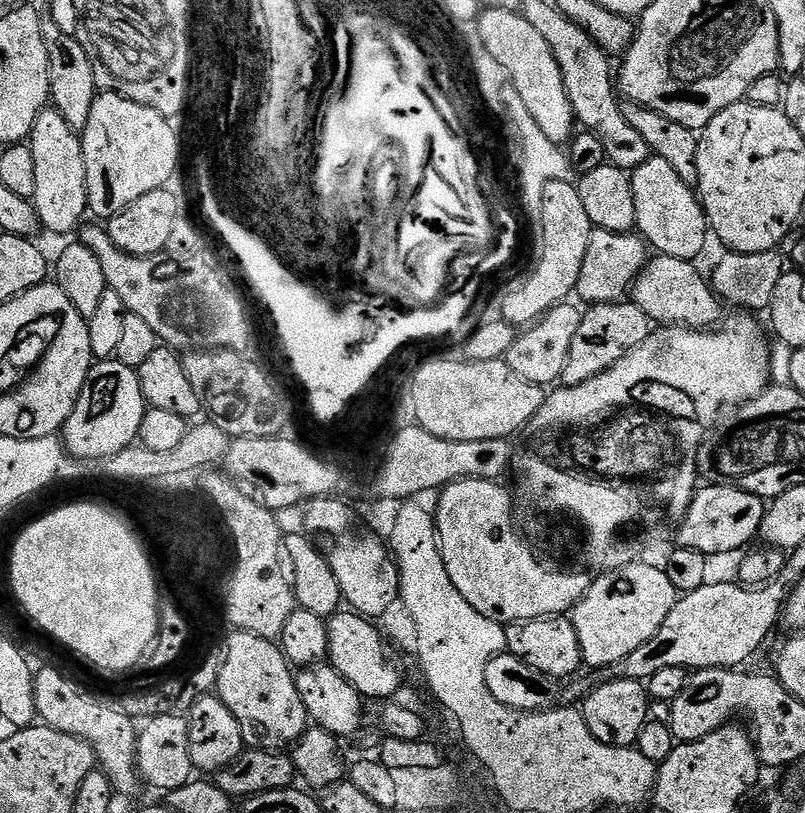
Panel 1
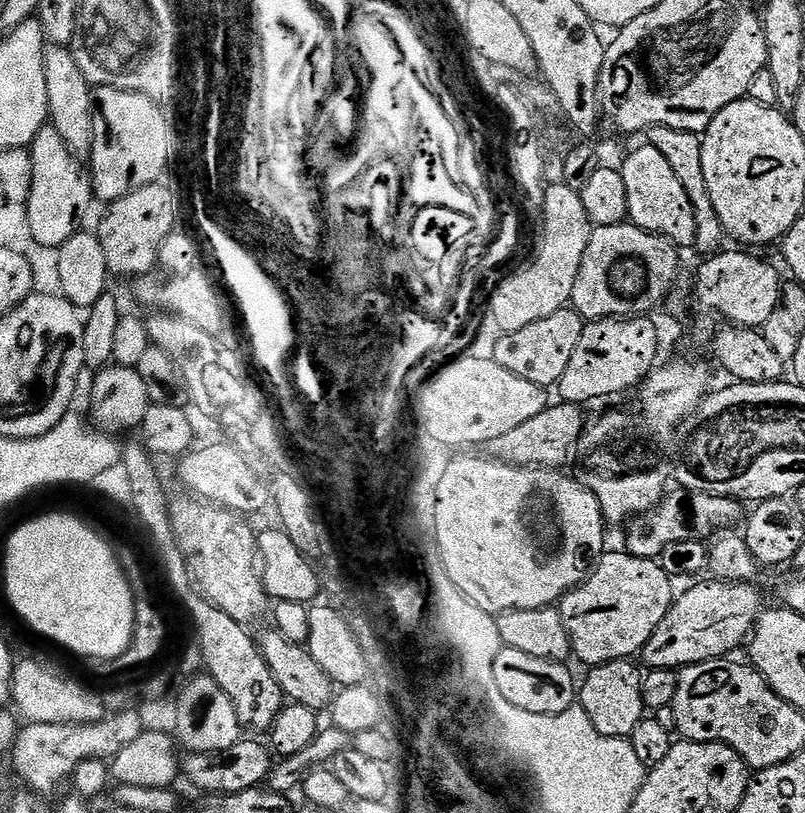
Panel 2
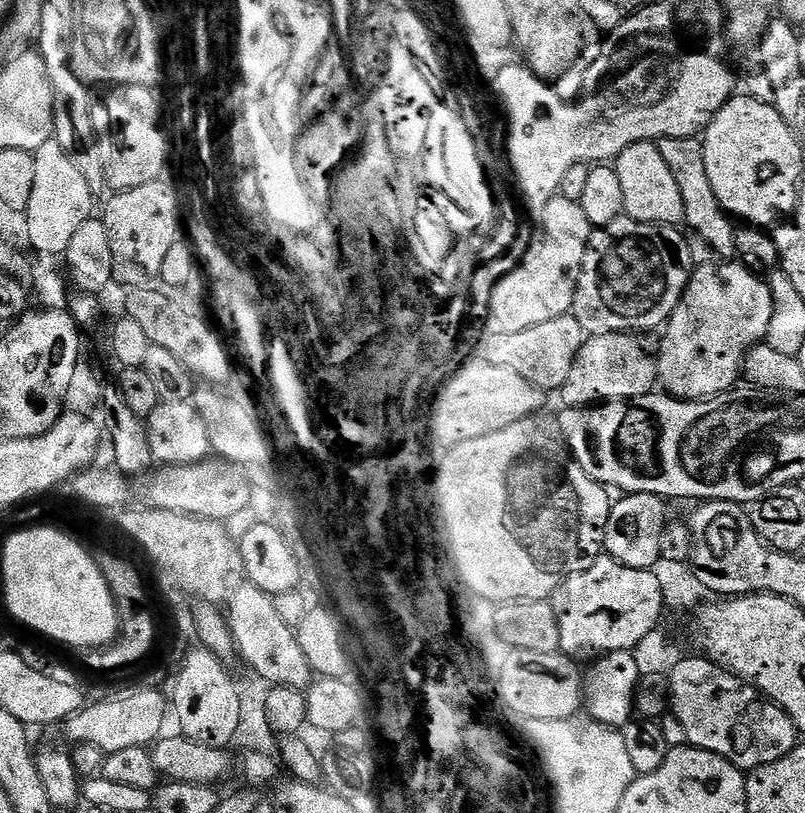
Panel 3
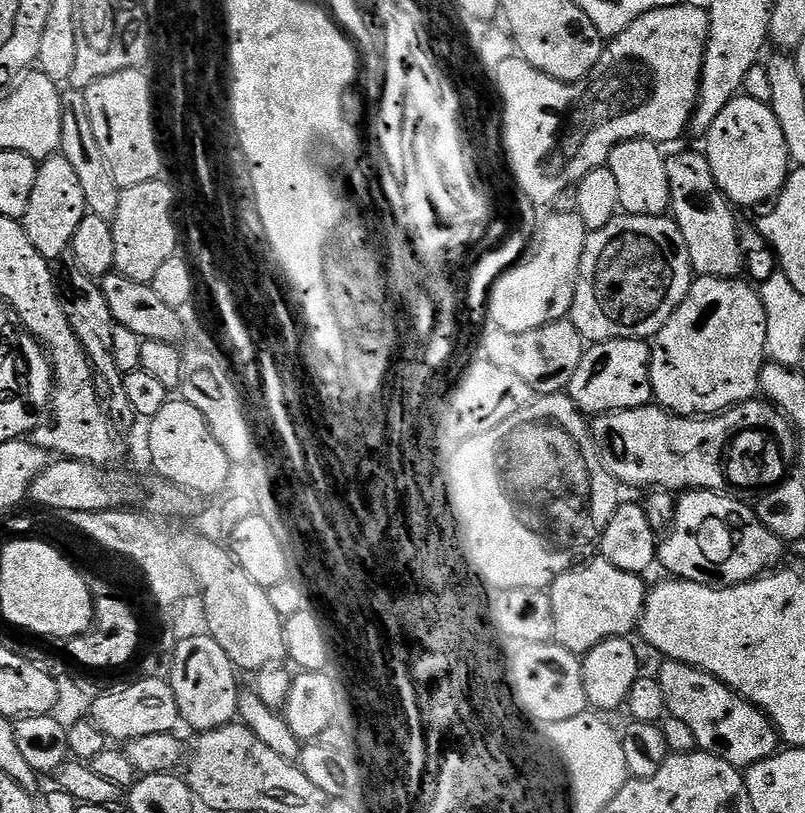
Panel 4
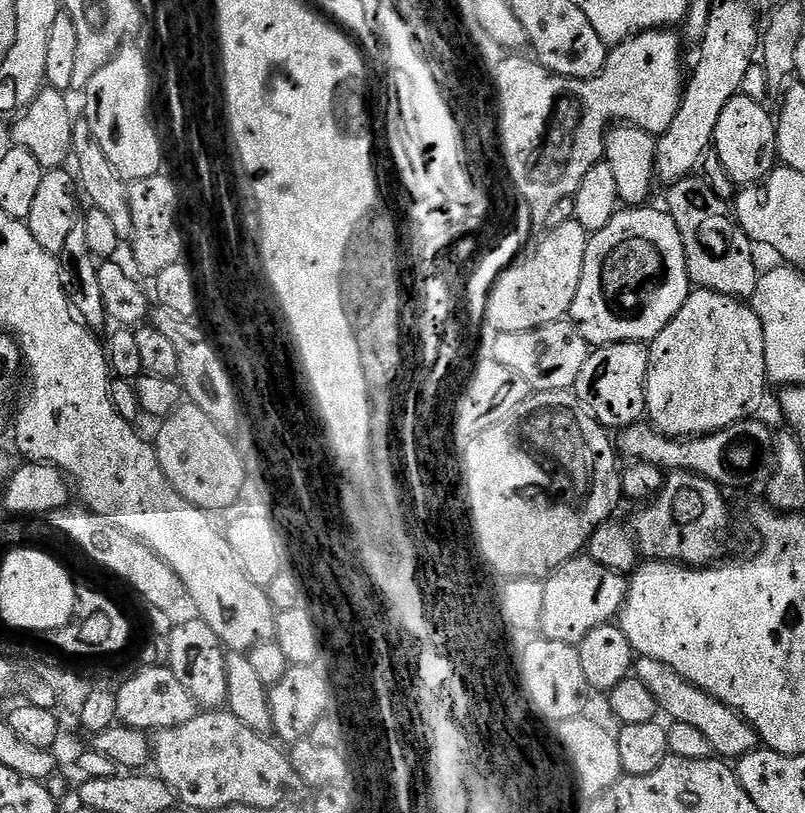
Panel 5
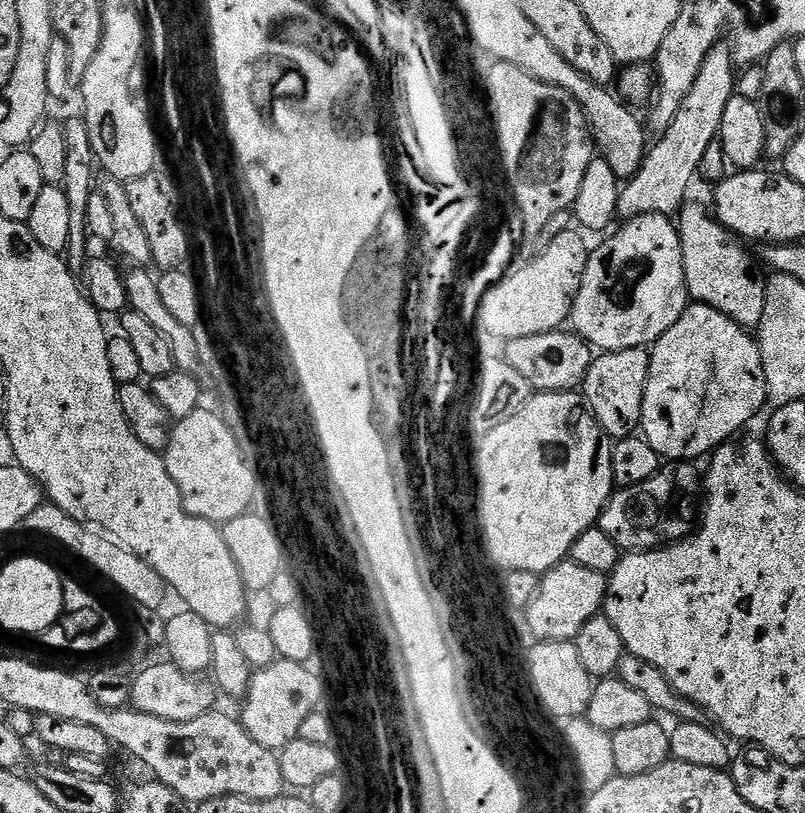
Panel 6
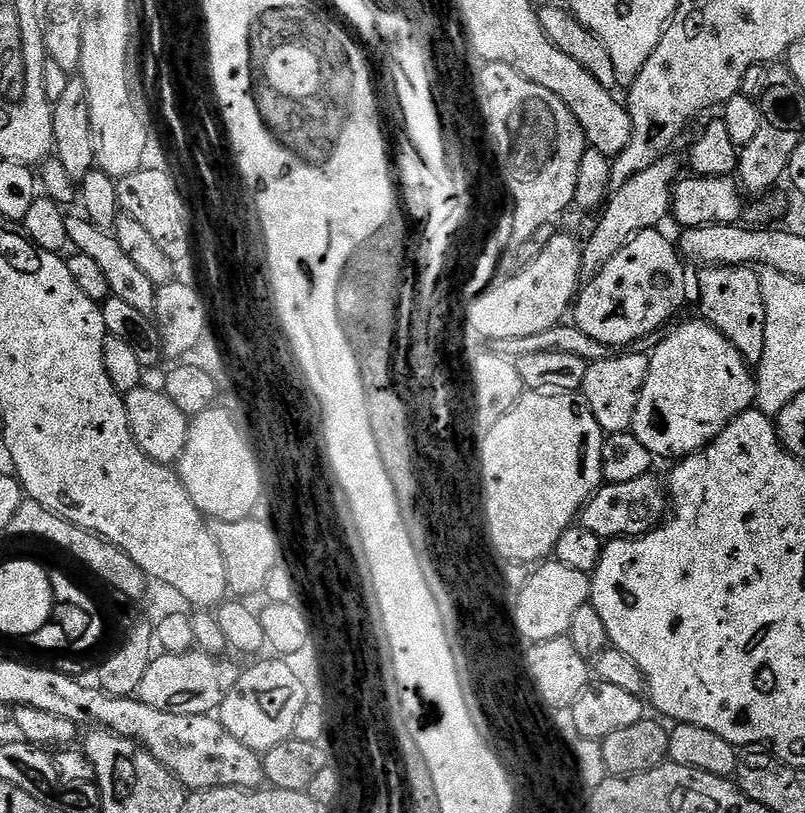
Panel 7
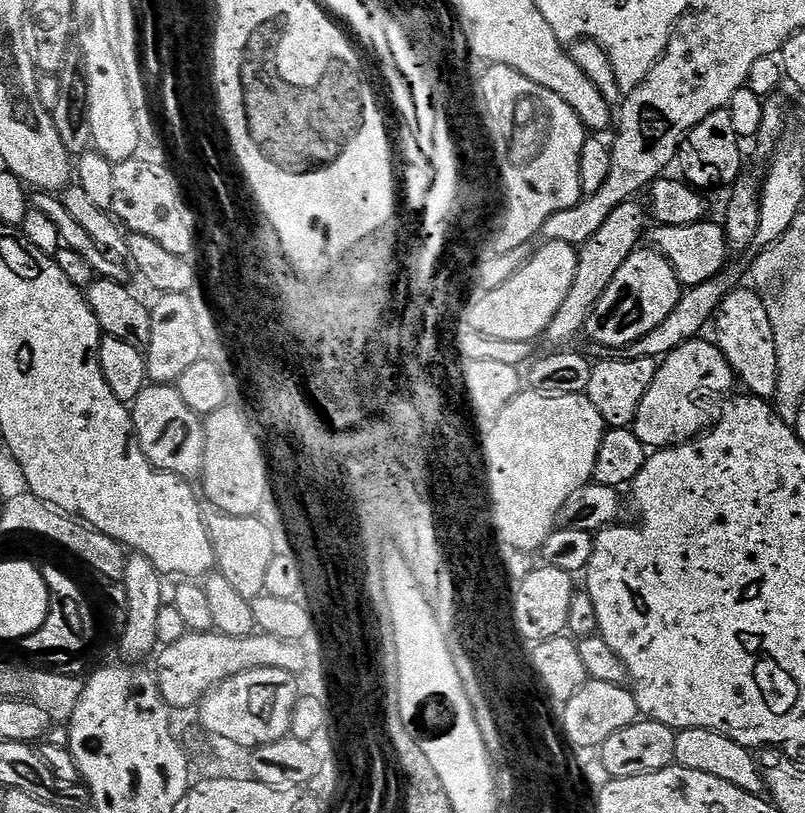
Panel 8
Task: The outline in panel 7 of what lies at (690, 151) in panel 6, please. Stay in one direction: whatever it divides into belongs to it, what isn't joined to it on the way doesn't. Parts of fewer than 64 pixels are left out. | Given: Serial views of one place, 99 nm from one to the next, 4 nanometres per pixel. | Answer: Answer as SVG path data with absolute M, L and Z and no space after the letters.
M672 158L656 160L652 166L642 170L630 182L626 182L609 195L602 211L599 213L600 221L592 228L588 236L588 244L583 245L582 273L585 277L596 276L626 246L638 233L647 228L656 228L665 219L669 219L672 211L672 190L677 183L676 164Z

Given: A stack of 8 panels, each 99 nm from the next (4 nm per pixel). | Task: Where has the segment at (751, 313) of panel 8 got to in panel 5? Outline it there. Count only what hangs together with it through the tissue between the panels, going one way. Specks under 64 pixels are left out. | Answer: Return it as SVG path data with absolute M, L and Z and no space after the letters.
M693 174L682 178L667 189L666 211L672 215L682 234L686 270L689 281L696 288L714 290L737 298L751 298L755 294L758 277L752 239L740 229L733 209L700 177Z

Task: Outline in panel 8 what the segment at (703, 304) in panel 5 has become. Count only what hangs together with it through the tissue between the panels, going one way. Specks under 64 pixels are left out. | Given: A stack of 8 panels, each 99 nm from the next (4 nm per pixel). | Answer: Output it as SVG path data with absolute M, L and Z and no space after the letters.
M702 339L686 341L659 361L654 382L650 382L650 390L646 390L631 427L645 448L673 448L676 444L697 439L706 428L700 403L707 396L720 396L723 392L733 391L732 367L711 339Z

